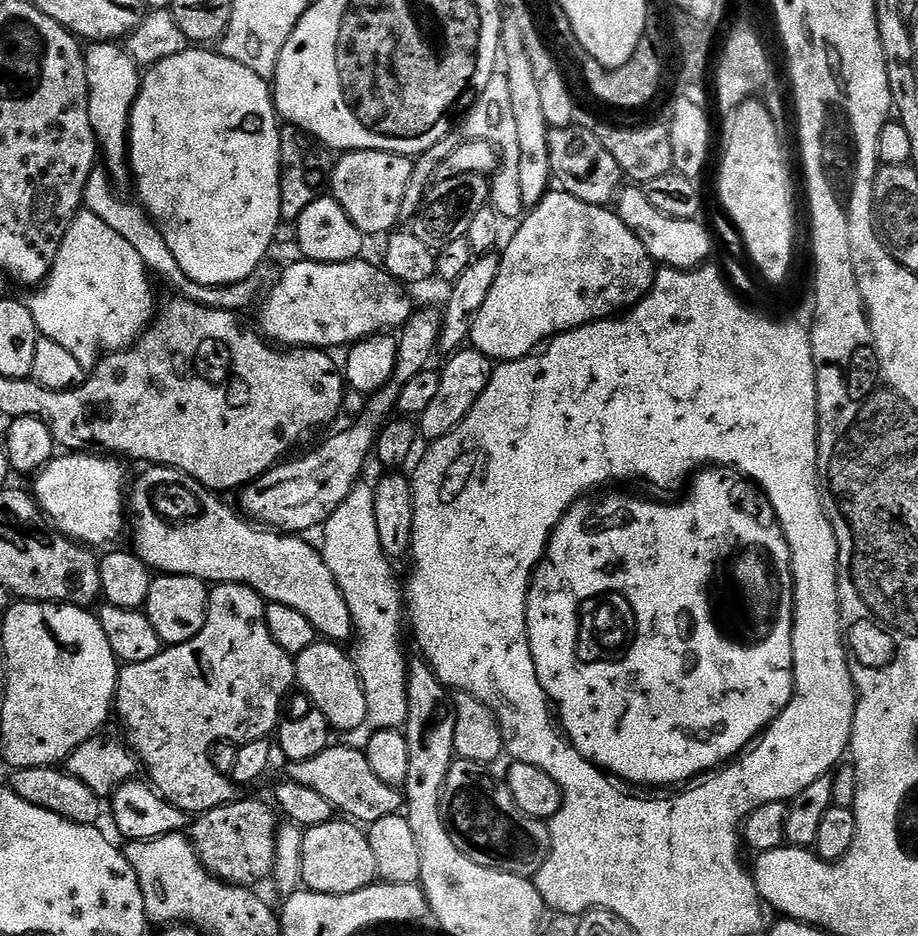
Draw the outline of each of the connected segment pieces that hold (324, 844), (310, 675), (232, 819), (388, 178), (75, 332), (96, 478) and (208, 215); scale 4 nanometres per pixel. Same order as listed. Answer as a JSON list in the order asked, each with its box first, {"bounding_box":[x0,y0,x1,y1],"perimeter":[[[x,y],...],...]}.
[{"bounding_box":[302,818,377,896],"perimeter":[[[334,818],[322,826],[307,829],[302,842],[302,878],[307,891],[331,896],[354,894],[354,890],[377,883],[374,850],[370,850],[367,831],[344,818]]]},{"bounding_box":[294,642,368,733],"perimeter":[[[317,642],[294,658],[296,684],[312,699],[311,707],[328,720],[328,725],[337,733],[352,732],[368,717],[368,703],[360,676],[351,655],[343,652],[336,642]]]},{"bounding_box":[190,798,278,886],"perimeter":[[[239,798],[232,804],[199,813],[191,821],[190,839],[204,868],[228,884],[260,886],[256,884],[267,881],[278,843],[278,816],[269,808],[260,800]]]},{"bounding_box":[330,150,413,237],"perimeter":[[[382,150],[345,152],[333,163],[330,195],[365,237],[383,237],[401,223],[402,198],[406,198],[406,186],[410,186],[413,163],[413,157]]]},{"bounding_box":[26,210,158,370],"perimeter":[[[86,210],[76,213],[62,238],[62,246],[54,258],[54,266],[43,284],[35,289],[26,303],[30,314],[34,314],[36,329],[41,337],[58,342],[85,370],[91,370],[100,363],[102,353],[122,352],[131,348],[151,325],[158,312],[156,296],[152,293],[153,277],[142,262],[142,258],[102,218],[94,218]]]},{"bounding_box":[35,454,126,550],"perimeter":[[[104,454],[60,455],[35,473],[36,503],[56,529],[77,544],[96,550],[115,545],[112,543],[126,532],[126,484],[124,488],[124,468],[120,465],[123,463]]]},{"bounding_box":[128,46,282,286],"perimeter":[[[188,46],[184,51],[158,62],[143,73],[140,82],[140,93],[132,107],[132,116],[128,120],[128,162],[130,176],[136,180],[136,192],[139,203],[145,212],[155,220],[158,230],[162,230],[162,238],[166,238],[166,246],[170,246],[170,254],[178,258],[178,266],[194,282],[202,286],[226,286],[237,284],[255,277],[256,267],[264,260],[264,255],[274,248],[276,231],[282,223],[280,219],[280,130],[282,124],[276,115],[276,101],[272,98],[269,81],[258,78],[254,70],[242,66],[242,62],[234,62],[221,56],[219,51],[209,50],[204,46]]]}]

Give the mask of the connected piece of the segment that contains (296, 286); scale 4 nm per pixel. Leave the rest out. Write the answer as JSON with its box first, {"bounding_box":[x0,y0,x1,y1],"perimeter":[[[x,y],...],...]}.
{"bounding_box":[258,258,414,350],"perimeter":[[[303,258],[297,259],[297,264],[292,264],[280,277],[276,280],[276,285],[267,292],[263,297],[262,303],[259,305],[260,308],[260,324],[258,323],[258,328],[261,333],[273,345],[283,346],[285,349],[290,348],[322,348],[325,350],[336,350],[332,348],[341,348],[341,350],[347,349],[353,344],[357,344],[359,340],[364,340],[368,336],[379,336],[381,334],[392,334],[397,330],[404,327],[408,320],[412,316],[414,311],[414,305],[412,305],[412,300],[408,297],[409,289],[405,285],[401,284],[399,280],[396,280],[389,274],[385,272],[383,267],[377,266],[376,268],[372,264],[367,264],[364,258],[357,258],[354,260],[347,260],[346,262],[338,262],[337,264],[327,264],[326,262],[314,262],[313,260],[306,260]]]}

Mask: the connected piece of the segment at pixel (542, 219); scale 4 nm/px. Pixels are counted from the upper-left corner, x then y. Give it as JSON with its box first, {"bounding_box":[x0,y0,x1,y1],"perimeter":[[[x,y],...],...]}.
{"bounding_box":[470,190,657,362],"perimeter":[[[552,190],[527,215],[528,217],[521,222],[520,229],[513,234],[512,241],[509,244],[507,241],[503,245],[500,265],[498,266],[498,278],[494,282],[490,294],[486,294],[486,302],[482,302],[482,310],[478,310],[478,314],[474,318],[474,326],[470,337],[471,347],[477,348],[479,352],[486,354],[494,362],[520,360],[524,356],[533,355],[541,345],[554,336],[560,336],[564,332],[580,328],[583,324],[593,324],[596,320],[607,320],[633,308],[652,289],[652,281],[656,278],[657,269],[654,267],[652,255],[646,250],[646,246],[642,246],[642,242],[634,233],[622,223],[619,215],[611,207],[599,208],[574,198],[566,191]]]}

